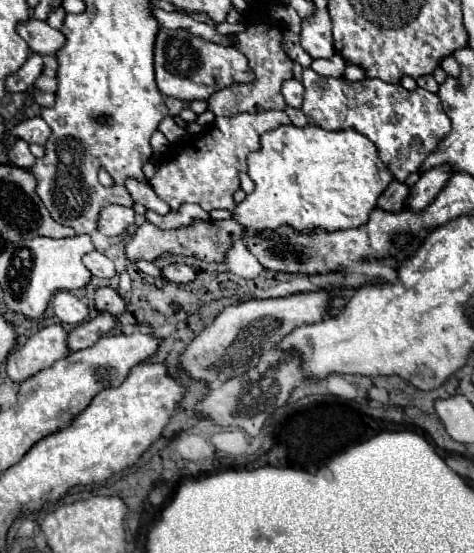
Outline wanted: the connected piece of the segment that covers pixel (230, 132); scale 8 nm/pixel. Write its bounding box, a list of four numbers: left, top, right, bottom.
[150,110,290,212]

